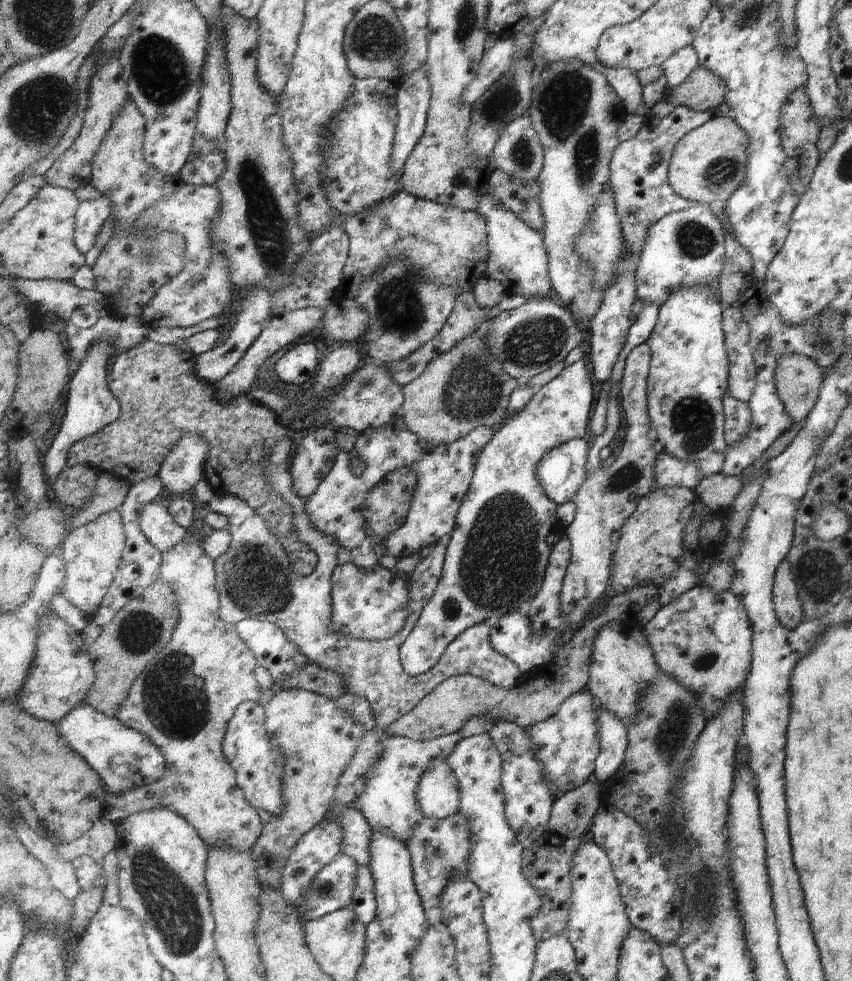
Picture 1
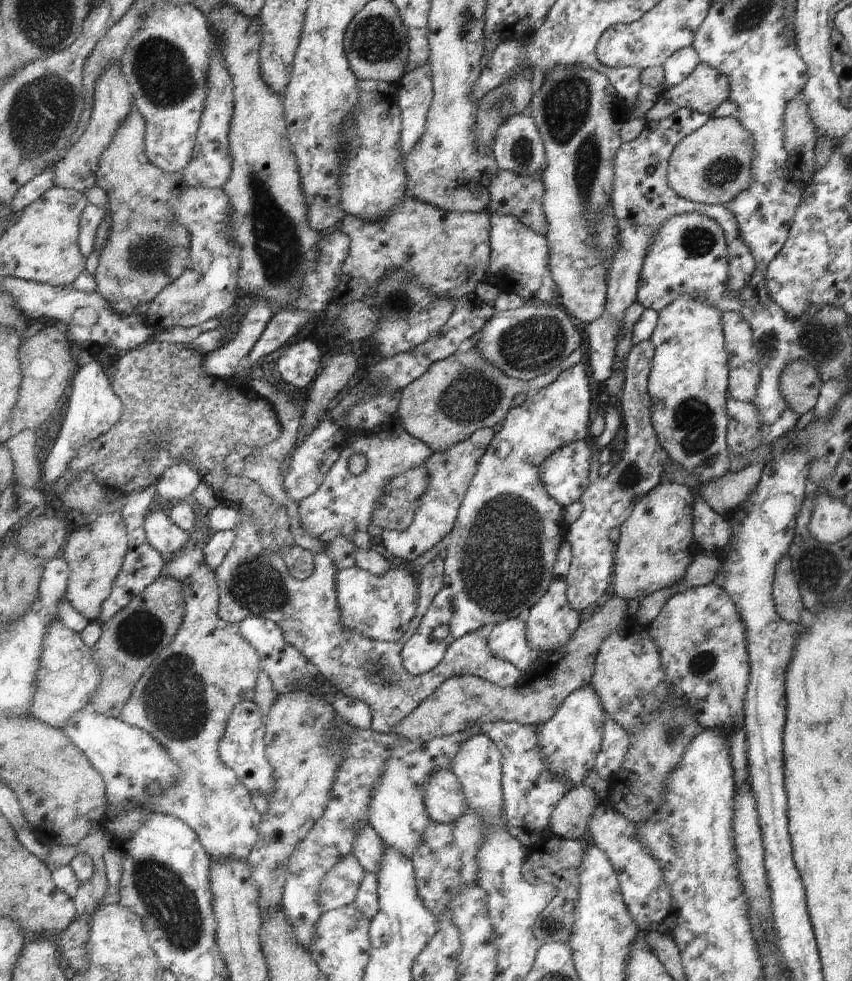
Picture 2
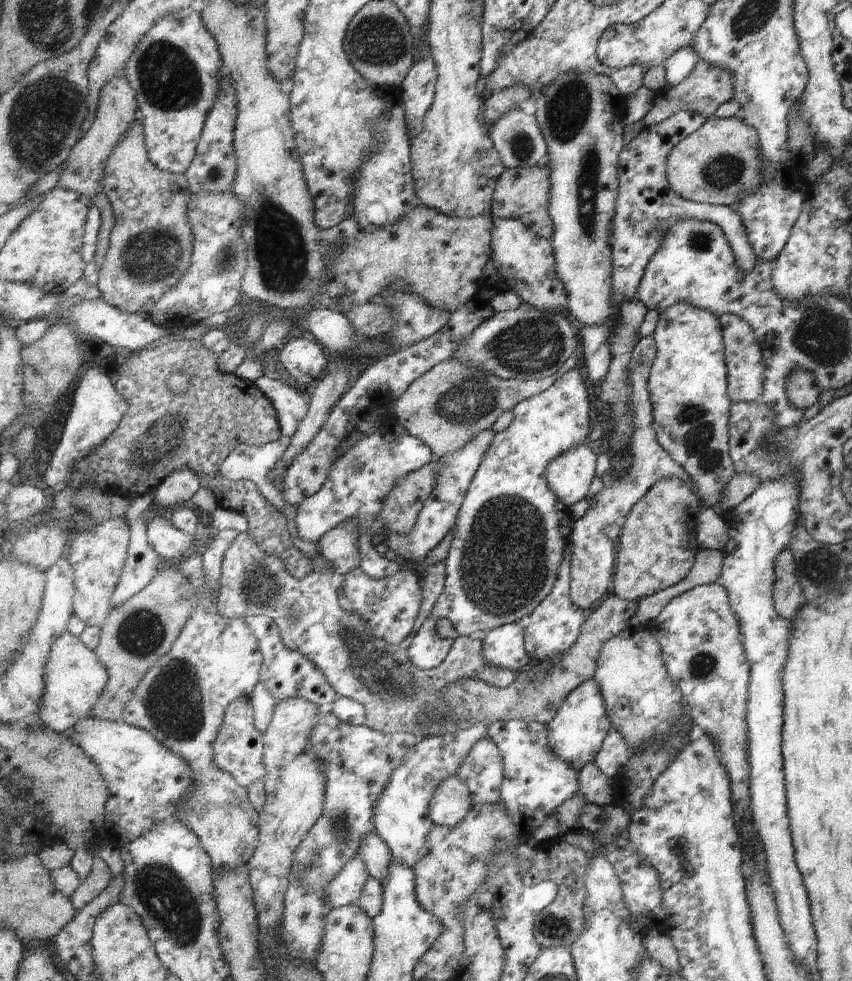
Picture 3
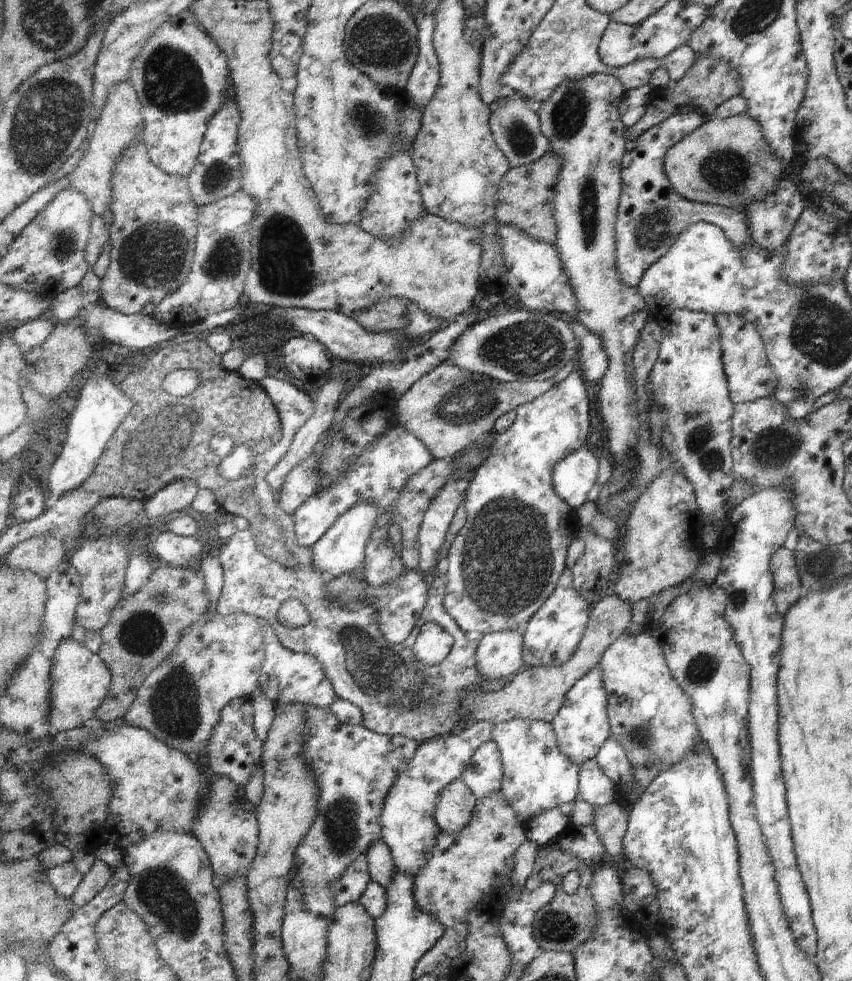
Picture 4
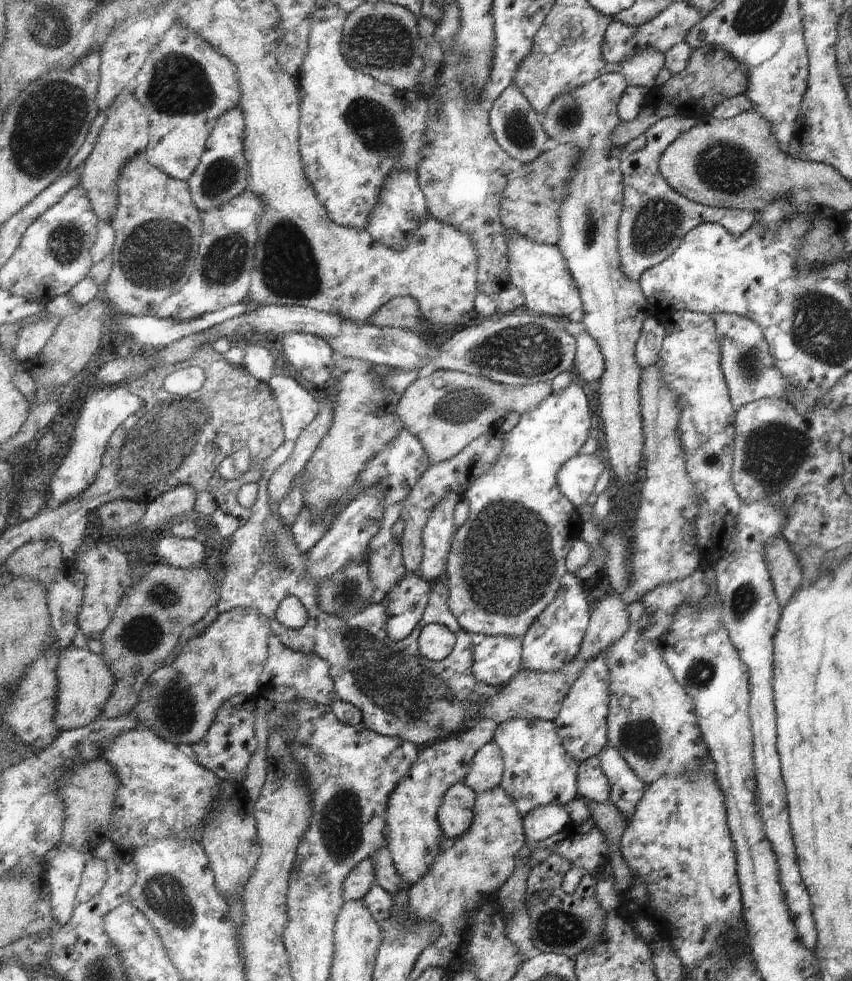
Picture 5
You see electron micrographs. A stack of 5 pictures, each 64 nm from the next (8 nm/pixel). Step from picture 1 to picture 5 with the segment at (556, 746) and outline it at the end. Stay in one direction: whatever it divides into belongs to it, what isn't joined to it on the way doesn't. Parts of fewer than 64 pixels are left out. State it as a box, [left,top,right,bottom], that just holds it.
[554,648,610,762]

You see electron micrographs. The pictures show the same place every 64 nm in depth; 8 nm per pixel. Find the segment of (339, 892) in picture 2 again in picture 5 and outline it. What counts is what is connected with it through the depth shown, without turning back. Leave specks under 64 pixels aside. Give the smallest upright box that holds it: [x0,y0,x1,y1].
[344,860,379,902]

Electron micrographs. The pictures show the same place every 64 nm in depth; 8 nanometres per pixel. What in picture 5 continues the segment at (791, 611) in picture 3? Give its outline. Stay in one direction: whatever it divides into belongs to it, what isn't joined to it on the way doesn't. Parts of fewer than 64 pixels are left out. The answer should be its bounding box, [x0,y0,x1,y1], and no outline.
[765,535,804,609]

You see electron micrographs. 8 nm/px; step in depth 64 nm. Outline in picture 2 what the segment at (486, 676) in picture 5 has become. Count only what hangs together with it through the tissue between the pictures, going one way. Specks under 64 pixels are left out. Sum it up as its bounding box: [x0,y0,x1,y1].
[487,610,542,672]

